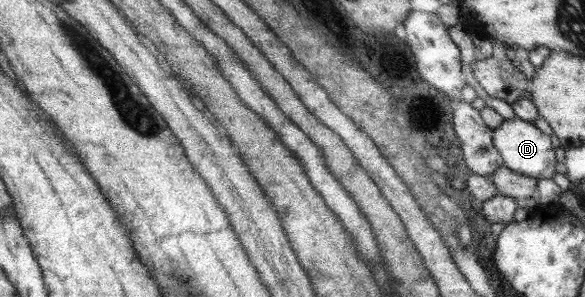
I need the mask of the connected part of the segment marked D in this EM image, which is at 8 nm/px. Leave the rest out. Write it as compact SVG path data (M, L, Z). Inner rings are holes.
M519 118L503 120L495 129L492 129L492 144L495 151L500 153L503 166L515 173L538 180L551 179L555 175L555 159L549 137L541 133L531 122Z

